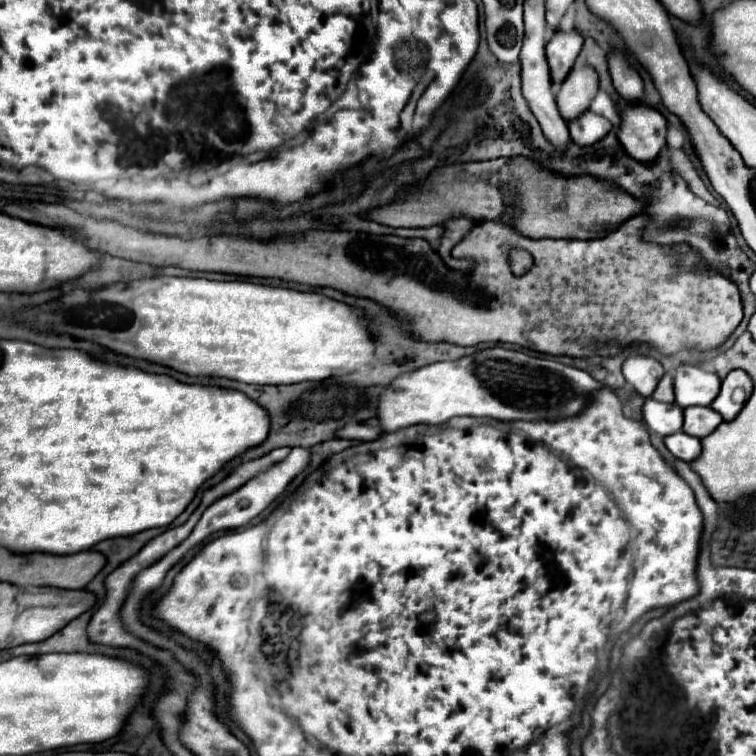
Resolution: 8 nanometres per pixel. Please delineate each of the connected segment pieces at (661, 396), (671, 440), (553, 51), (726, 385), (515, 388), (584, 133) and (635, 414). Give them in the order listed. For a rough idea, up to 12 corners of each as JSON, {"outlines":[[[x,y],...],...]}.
{"outlines":[[[660,380],[652,398],[664,404],[674,402],[674,380]],[[684,432],[666,436],[664,444],[686,462],[702,454],[700,440]],[[580,30],[552,32],[546,58],[562,82],[582,48]],[[732,370],[712,408],[732,420],[752,396],[752,380]],[[490,348],[404,374],[386,432],[456,416],[558,422],[604,384]],[[586,110],[570,120],[570,138],[580,146],[602,140],[612,122]],[[620,388],[624,416],[642,422],[644,398]]]}

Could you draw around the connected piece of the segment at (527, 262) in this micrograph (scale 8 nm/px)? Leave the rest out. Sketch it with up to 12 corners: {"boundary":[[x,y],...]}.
{"boundary":[[510,258],[516,276],[523,275],[532,266],[530,258]]}

